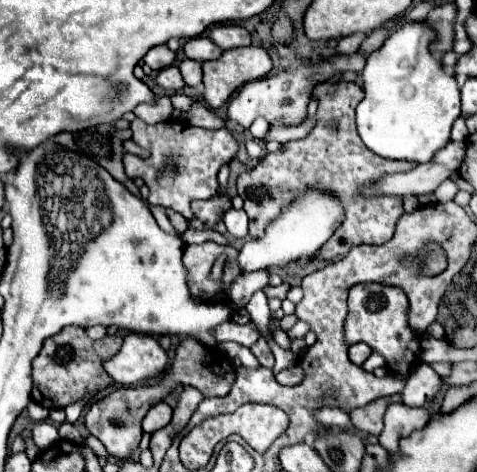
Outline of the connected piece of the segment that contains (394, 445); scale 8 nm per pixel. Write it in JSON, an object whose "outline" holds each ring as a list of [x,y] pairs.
{"outline":[[[390,403],[384,415],[384,431],[380,433],[380,445],[386,447],[388,453],[398,451],[398,439],[410,435],[416,429],[422,429],[430,421],[430,413],[426,409],[412,409],[402,403]]]}

